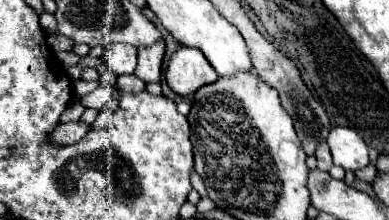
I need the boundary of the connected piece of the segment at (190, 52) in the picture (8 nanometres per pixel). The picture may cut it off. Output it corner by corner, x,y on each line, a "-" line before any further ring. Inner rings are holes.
181,46
169,60
165,72
169,88
179,96
191,96
201,86
217,82
215,70
211,70
207,58
199,48

